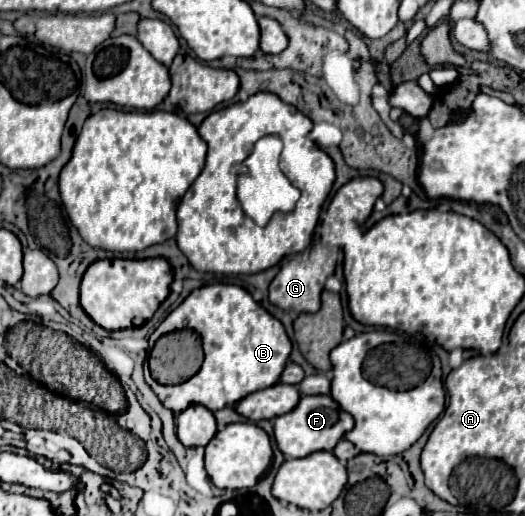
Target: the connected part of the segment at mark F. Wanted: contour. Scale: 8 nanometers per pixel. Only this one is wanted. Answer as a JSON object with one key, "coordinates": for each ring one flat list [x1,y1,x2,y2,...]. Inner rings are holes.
{"coordinates":[[308,395,308,397,302,397,298,407,294,407,290,413,276,417,274,439,286,459,298,459,314,451,332,451,336,443,352,427,354,427,352,415,346,413,330,395]]}

